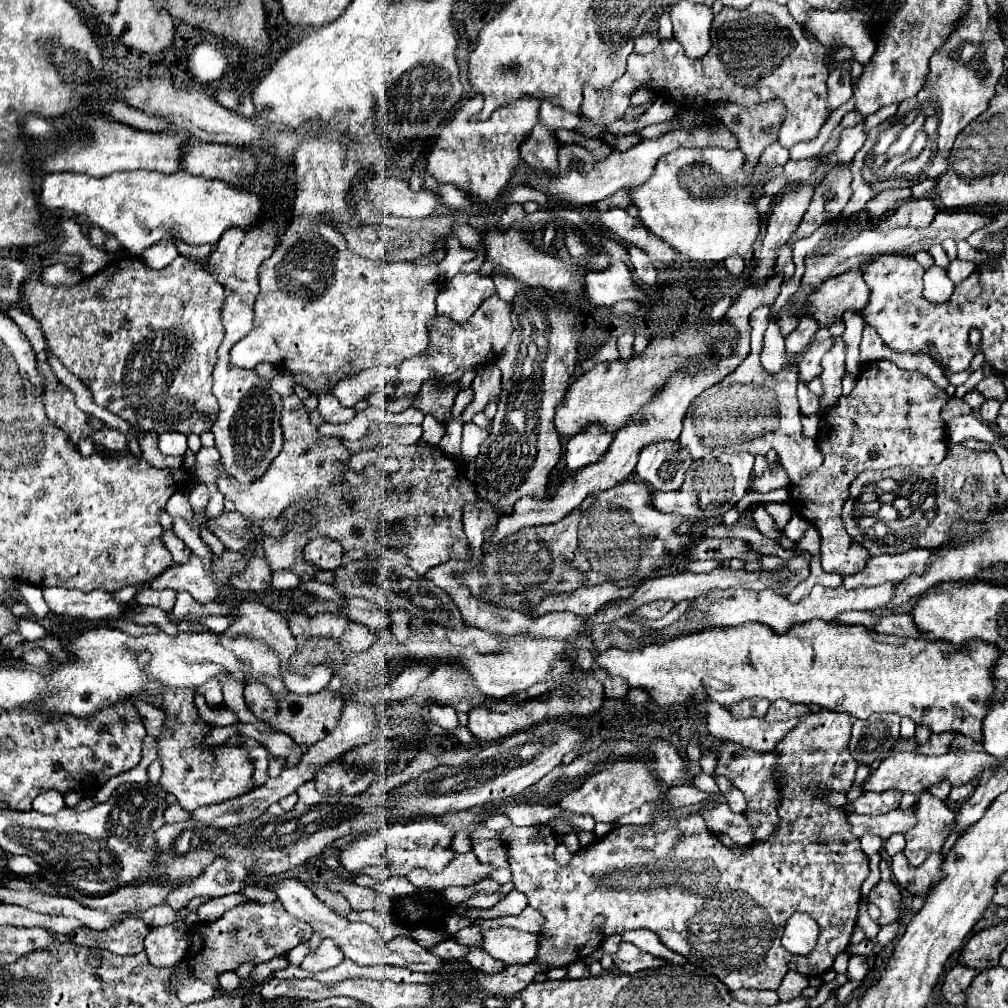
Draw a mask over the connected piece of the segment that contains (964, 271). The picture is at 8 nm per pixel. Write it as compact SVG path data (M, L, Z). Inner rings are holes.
M953 259L947 267L947 275L953 283L961 283L961 279L965 279L971 271L973 271L973 263L971 261L961 261L961 259Z

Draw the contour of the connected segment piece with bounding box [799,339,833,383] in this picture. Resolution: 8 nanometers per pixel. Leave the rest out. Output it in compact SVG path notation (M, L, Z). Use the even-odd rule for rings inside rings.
M825 339L825 341L811 341L811 345L807 347L807 351L803 353L801 361L799 361L799 379L801 381L811 381L813 377L817 377L821 373L821 357L825 355L825 351L833 345L833 339Z

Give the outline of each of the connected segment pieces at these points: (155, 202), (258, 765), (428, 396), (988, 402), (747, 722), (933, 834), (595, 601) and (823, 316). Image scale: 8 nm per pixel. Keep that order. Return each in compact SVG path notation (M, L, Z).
M127 171L109 177L91 177L85 173L47 173L41 181L39 203L47 209L67 209L83 215L91 225L115 235L129 255L141 255L153 243L159 243L167 231L189 245L215 245L229 227L253 227L259 219L261 199L255 193L241 191L219 179L195 177L185 171L171 175L157 171Z
M233 735L225 741L225 745L233 745L233 747L243 747L247 749L249 753L249 761L253 763L253 783L251 783L251 789L257 789L261 787L261 783L265 783L269 779L267 775L267 761L269 761L269 751L265 749L263 743L255 741L255 739L249 739L249 737L243 737L241 741L241 735Z
M433 377L423 383L413 407L421 409L423 413L435 415L437 421L445 421L449 417L453 399L459 393L459 389L457 389L457 385L449 385L447 389L435 389L437 381L439 381L439 377Z
M986 399L979 410L983 421L988 423L995 422L999 415L1001 404L1002 403L996 399Z
M707 705L707 729L713 737L723 741L733 741L745 749L753 749L759 753L775 751L777 743L791 731L801 719L791 719L787 723L769 727L763 725L761 719L733 719L729 709Z
M923 789L917 797L913 813L917 817L917 825L905 833L907 845L903 853L909 863L917 867L931 851L939 851L943 847L943 841L949 835L945 827L953 823L953 811L945 805L945 801L935 799L929 789Z
M601 583L595 587L581 587L573 593L549 595L539 603L539 609L531 609L531 617L547 615L553 611L573 611L577 615L593 615L599 611L601 603L609 599L627 599L635 589L619 589L613 583Z
M851 269L843 275L835 275L831 279L825 279L817 287L813 287L807 297L809 297L809 301L803 305L803 313L811 315L821 327L827 327L833 321L841 319L841 313L847 311L847 309L863 311L865 303L869 299L869 289L865 287L865 281L861 279L861 269Z

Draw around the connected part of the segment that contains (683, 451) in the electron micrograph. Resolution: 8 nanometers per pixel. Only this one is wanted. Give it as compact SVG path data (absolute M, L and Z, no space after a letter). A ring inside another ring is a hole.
M677 441L649 443L639 453L637 475L651 485L651 489L673 491L681 487L683 475L691 465L691 453Z

